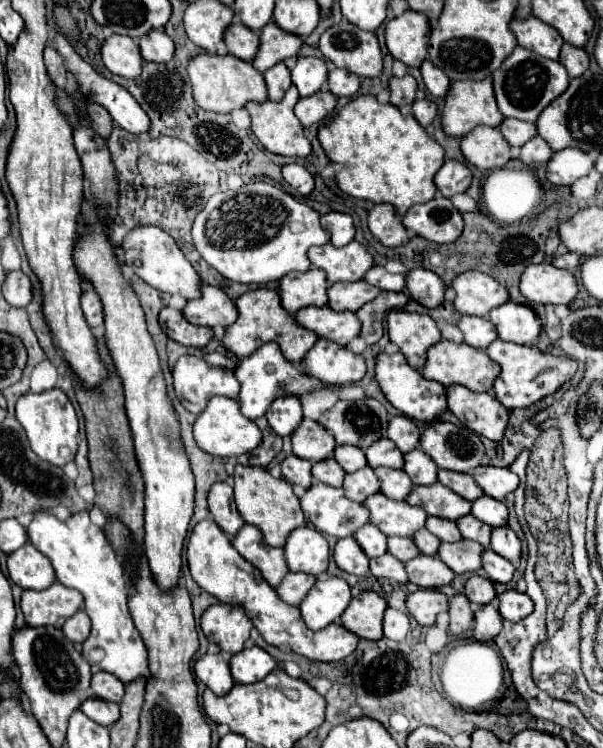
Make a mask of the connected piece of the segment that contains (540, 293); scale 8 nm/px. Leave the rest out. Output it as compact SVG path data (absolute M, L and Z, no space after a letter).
M539 263L527 265L519 289L531 303L569 305L577 295L577 281L569 271L557 269L551 263Z

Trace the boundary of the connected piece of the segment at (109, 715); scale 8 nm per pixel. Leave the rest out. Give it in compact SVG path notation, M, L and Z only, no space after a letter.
M91 697L91 699L83 701L83 705L79 709L87 717L91 717L93 721L97 721L99 725L105 725L105 727L113 725L119 719L119 705L111 703L111 701L105 701L105 699Z

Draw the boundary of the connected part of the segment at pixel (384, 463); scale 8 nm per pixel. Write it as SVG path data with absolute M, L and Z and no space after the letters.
M379 439L371 447L365 449L367 463L371 467L391 467L391 469L403 469L403 453L397 449L397 445L391 439Z

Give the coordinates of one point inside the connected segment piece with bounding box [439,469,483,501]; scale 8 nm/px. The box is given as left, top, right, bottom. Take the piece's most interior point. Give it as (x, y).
(463, 484)

